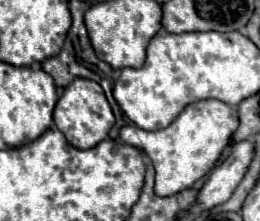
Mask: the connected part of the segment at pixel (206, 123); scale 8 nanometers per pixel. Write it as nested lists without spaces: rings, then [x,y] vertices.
[[[205,99],[197,103],[189,103],[183,113],[165,129],[145,131],[135,125],[121,127],[119,139],[127,145],[133,145],[147,153],[155,167],[155,193],[161,197],[175,195],[183,189],[191,189],[201,177],[205,177],[221,157],[223,149],[229,145],[231,133],[239,127],[237,109],[217,101]]]

